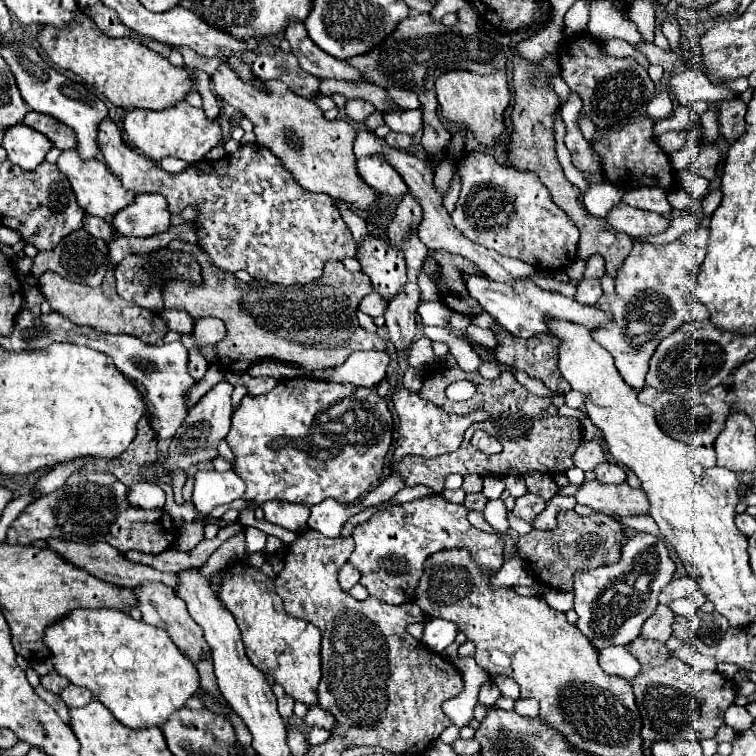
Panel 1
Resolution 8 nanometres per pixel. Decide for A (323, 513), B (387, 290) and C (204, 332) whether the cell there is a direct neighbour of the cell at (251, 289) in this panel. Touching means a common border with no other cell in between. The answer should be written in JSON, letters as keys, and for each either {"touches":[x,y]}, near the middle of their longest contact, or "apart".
{"A":"apart","B":{"touches":[367,277]},"C":{"touches":[220,320]}}

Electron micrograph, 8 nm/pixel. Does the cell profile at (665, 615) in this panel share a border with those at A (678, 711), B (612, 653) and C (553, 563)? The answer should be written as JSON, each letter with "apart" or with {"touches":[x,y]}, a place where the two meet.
{"A":{"touches":[652,638]},"B":"apart","C":"apart"}

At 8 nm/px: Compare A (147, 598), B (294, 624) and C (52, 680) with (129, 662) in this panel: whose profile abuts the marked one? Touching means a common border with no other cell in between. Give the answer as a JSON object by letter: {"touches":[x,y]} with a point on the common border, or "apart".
{"A":{"touches":[169,637]},"B":"apart","C":{"touches":[61,675]}}

